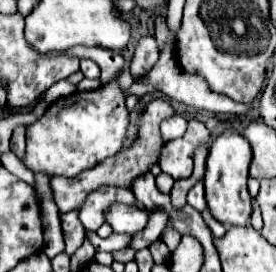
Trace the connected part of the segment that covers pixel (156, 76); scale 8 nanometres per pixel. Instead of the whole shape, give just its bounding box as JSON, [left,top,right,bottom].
[139,41,251,115]

